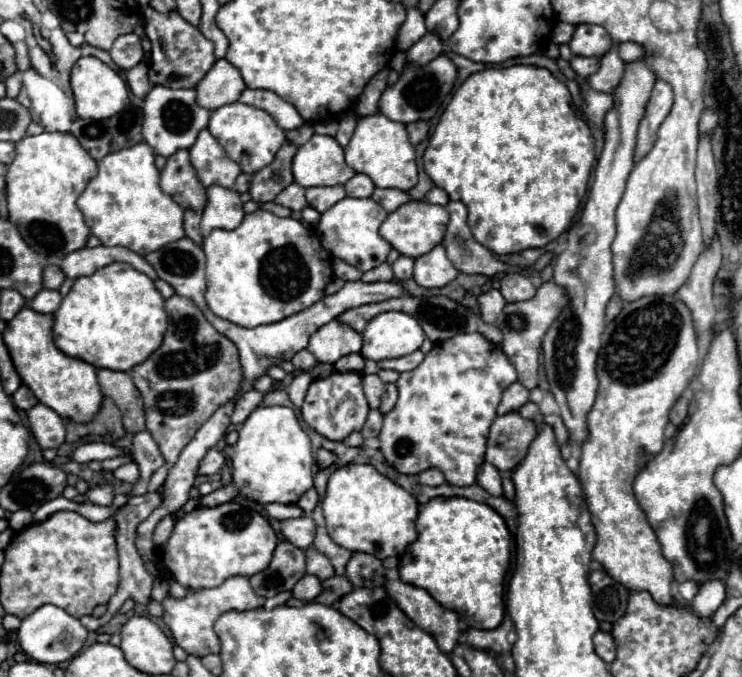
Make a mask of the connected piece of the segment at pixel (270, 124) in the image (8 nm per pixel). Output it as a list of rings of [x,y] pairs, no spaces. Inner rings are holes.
[[[232,102],[232,104],[226,104],[218,110],[214,110],[208,130],[222,144],[226,154],[236,164],[240,164],[242,172],[246,172],[246,174],[254,174],[260,168],[268,166],[274,160],[280,146],[284,144],[284,134],[286,134],[284,130],[278,128],[278,124],[272,120],[272,116],[268,112],[264,112],[256,106],[242,104],[242,102]]]

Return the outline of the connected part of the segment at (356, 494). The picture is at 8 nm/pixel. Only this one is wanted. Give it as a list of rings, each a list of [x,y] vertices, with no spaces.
[[[348,464],[336,470],[328,480],[322,510],[330,538],[352,552],[366,552],[384,560],[388,556],[398,556],[418,538],[414,524],[418,502],[370,464]]]

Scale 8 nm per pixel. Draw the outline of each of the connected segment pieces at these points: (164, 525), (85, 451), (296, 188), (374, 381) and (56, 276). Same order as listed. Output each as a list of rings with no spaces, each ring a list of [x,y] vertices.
[[[174,512],[174,514],[168,514],[166,518],[162,518],[162,520],[158,522],[158,526],[156,526],[156,530],[154,530],[154,544],[156,544],[156,546],[162,546],[162,544],[170,538],[176,520],[178,520],[178,516],[176,516],[176,512]]]
[[[90,442],[90,444],[82,444],[74,450],[72,454],[72,460],[74,462],[92,462],[92,460],[106,460],[106,458],[114,458],[114,456],[120,456],[124,454],[124,450],[112,446],[112,444],[106,444],[106,442]]]
[[[292,182],[292,186],[284,188],[276,198],[274,198],[276,204],[280,206],[286,206],[290,210],[302,210],[306,206],[306,198],[304,198],[304,188],[296,182]]]
[[[366,374],[364,376],[364,394],[370,404],[370,408],[378,408],[382,394],[384,394],[384,382],[380,380],[378,374]]]
[[[48,266],[44,270],[44,288],[50,288],[50,290],[58,290],[60,284],[64,282],[64,272],[58,268],[58,266]]]

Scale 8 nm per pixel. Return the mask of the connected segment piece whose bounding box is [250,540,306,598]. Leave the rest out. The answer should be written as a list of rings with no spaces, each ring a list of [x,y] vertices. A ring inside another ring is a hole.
[[[280,542],[274,550],[274,558],[266,572],[254,574],[250,578],[252,590],[258,596],[272,598],[278,592],[292,590],[294,584],[306,574],[306,564],[304,564],[304,550],[298,550],[290,542]]]

